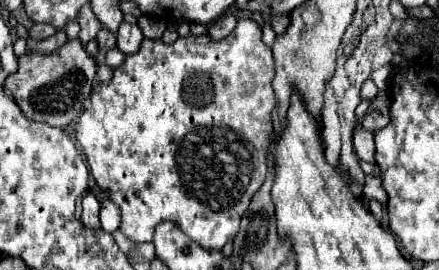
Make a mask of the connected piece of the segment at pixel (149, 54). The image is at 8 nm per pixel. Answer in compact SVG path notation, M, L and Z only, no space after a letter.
M240 18L236 24L236 30L228 34L228 38L222 38L220 42L212 42L208 34L188 34L184 38L178 38L172 44L164 44L162 40L144 38L140 44L140 50L136 54L126 54L124 62L112 70L110 82L96 82L92 94L90 94L90 108L86 108L80 116L80 122L76 126L76 140L80 142L90 172L100 186L100 190L108 192L110 200L114 200L122 210L122 222L120 230L132 240L132 242L152 242L154 228L160 222L172 220L184 234L188 234L192 240L196 240L200 246L208 250L220 250L228 240L232 240L238 232L240 218L246 212L254 192L262 186L268 170L268 158L270 158L270 142L274 134L274 118L272 112L276 108L276 98L272 90L272 78L274 78L274 58L272 48L262 42L262 28L252 18Z

